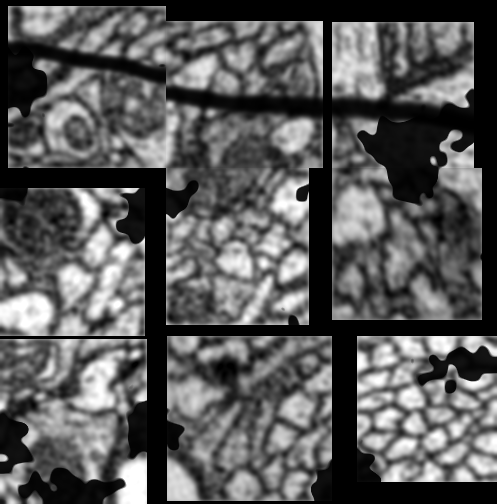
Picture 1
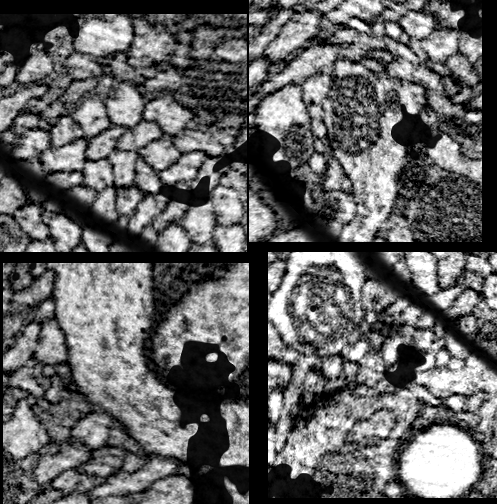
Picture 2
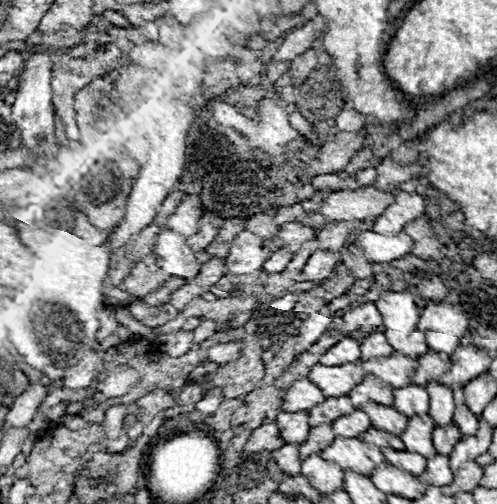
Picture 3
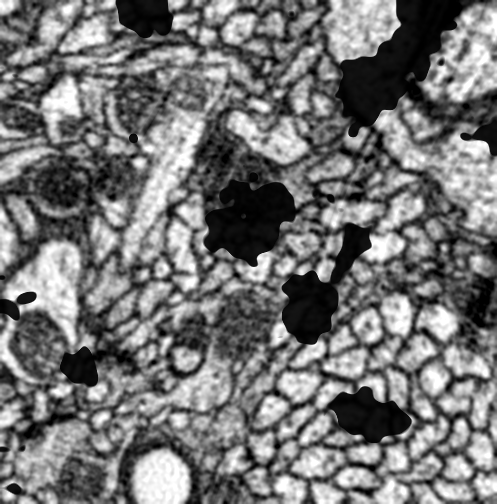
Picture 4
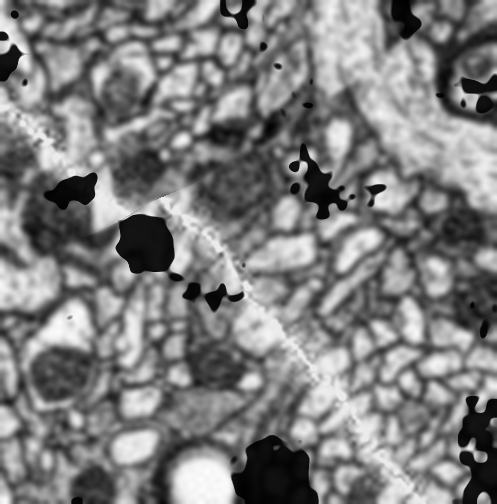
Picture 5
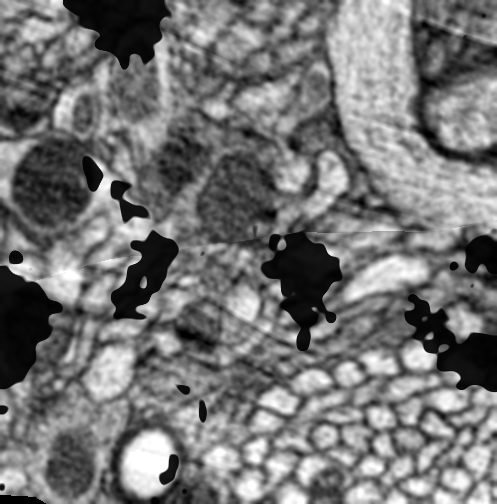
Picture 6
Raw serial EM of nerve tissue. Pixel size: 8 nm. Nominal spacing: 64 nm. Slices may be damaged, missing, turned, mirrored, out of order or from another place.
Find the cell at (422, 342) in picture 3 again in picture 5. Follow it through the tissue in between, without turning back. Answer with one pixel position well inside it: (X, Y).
(386, 336)

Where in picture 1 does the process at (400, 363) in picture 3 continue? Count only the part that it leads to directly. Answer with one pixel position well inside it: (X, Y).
(375, 381)

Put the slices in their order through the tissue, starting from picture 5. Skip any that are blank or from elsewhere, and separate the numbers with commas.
5, 6, 1, 2, 4, 3

